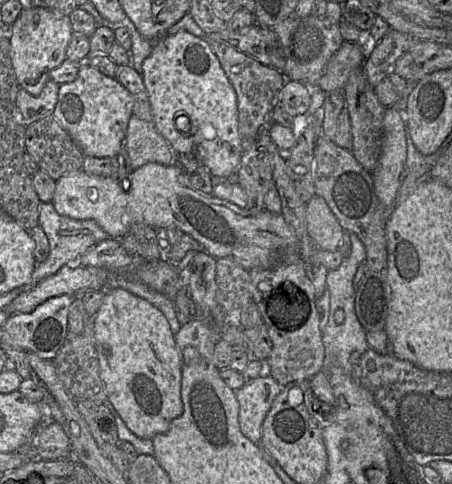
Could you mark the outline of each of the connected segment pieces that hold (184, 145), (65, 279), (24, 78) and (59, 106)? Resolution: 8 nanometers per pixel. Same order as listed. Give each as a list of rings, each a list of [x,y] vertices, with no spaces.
[[[187,31],[167,33],[153,43],[141,75],[155,127],[174,153],[195,157],[214,177],[227,179],[237,174],[244,152],[238,132],[237,96],[207,36],[201,39]]]
[[[66,264],[55,274],[41,280],[33,289],[17,296],[6,310],[8,315],[28,313],[52,297],[81,296],[88,290],[105,291],[109,274],[105,268]]]
[[[26,5],[8,28],[10,54],[15,75],[21,88],[38,96],[50,80],[50,72],[66,60],[66,51],[72,38],[69,17],[56,17],[51,9]]]
[[[86,62],[79,64],[77,78],[60,84],[53,116],[85,156],[116,157],[133,116],[133,96],[115,78],[105,76]]]

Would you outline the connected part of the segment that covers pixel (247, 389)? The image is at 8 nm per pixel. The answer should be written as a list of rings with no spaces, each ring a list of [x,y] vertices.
[[[270,375],[256,378],[235,392],[239,404],[239,428],[241,433],[254,444],[261,439],[263,421],[275,397],[283,387]]]

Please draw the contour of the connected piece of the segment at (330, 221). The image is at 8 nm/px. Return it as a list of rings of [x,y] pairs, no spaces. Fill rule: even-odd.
[[[315,194],[306,204],[306,226],[320,250],[337,251],[344,229],[321,196]]]

